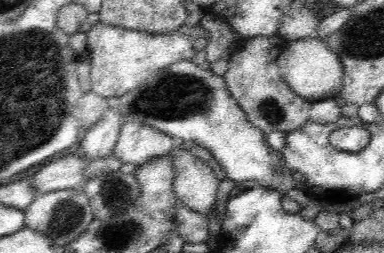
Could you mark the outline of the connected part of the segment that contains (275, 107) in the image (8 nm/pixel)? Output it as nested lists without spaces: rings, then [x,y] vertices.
[[[277,34],[255,36],[245,41],[245,45],[230,54],[229,65],[224,80],[229,92],[245,112],[247,119],[264,134],[273,131],[295,131],[309,120],[312,102],[296,95],[281,77],[276,59],[283,49],[283,41]]]

